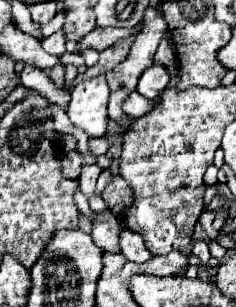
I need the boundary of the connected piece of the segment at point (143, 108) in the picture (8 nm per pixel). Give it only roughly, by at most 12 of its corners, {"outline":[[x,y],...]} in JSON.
{"outline":[[132,93],[124,103],[124,111],[130,117],[150,113],[154,103],[142,97]]}

